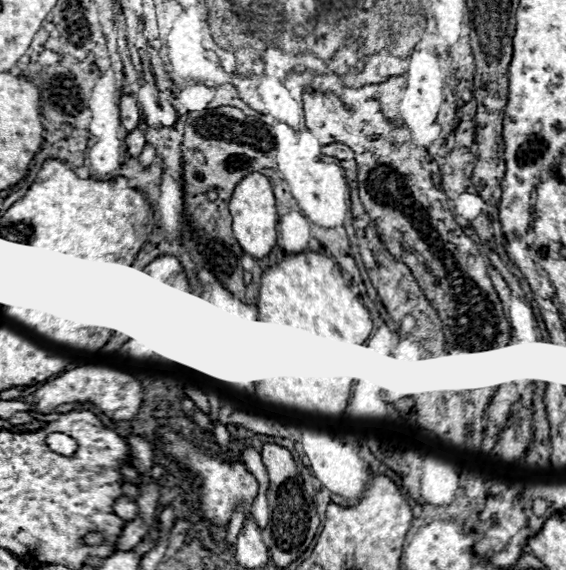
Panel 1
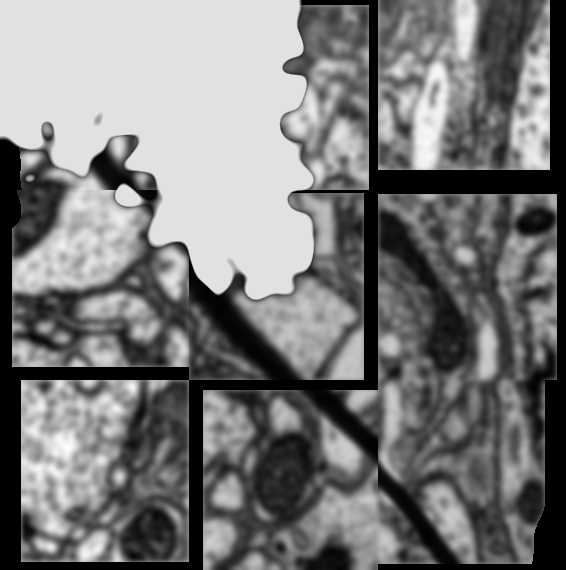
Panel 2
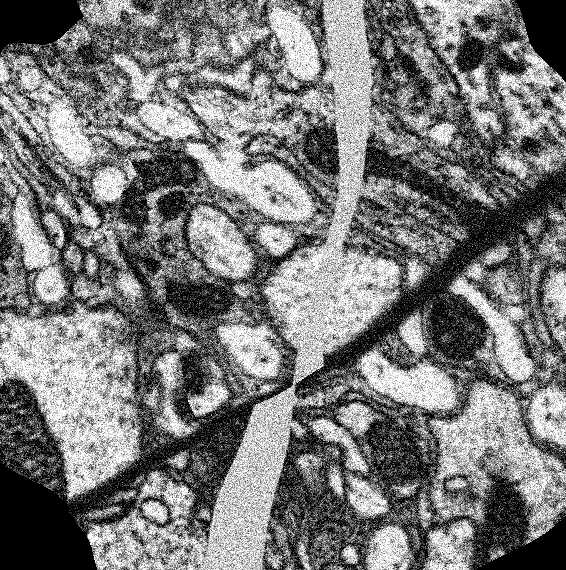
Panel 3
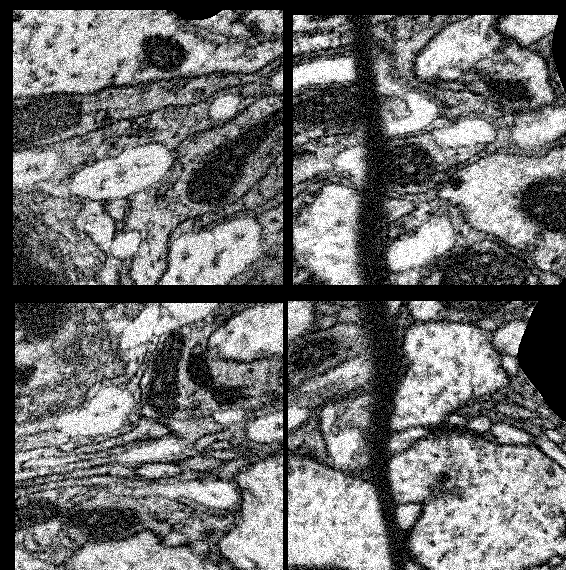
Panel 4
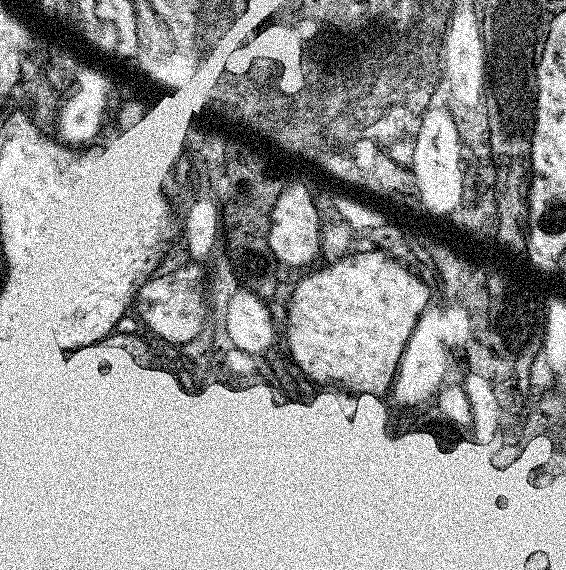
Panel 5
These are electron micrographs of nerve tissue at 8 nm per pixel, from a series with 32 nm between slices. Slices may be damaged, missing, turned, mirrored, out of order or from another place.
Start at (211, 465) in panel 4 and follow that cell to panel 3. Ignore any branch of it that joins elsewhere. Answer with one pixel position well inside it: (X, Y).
(73, 258)

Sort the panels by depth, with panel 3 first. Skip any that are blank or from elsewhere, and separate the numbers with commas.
3, 1, 2, 5, 4

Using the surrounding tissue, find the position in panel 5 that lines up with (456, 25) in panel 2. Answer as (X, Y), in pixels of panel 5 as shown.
(453, 68)

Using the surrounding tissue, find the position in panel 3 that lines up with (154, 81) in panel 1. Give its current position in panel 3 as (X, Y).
(63, 188)

